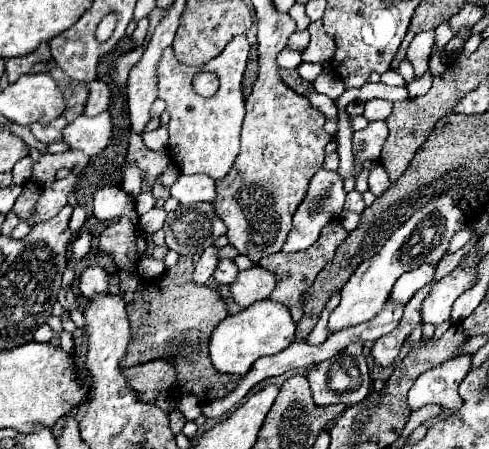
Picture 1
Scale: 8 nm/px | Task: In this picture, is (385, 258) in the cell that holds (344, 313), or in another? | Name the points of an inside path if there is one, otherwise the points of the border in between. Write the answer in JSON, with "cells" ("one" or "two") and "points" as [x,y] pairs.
{"cells":"one","points":[[344,312]]}

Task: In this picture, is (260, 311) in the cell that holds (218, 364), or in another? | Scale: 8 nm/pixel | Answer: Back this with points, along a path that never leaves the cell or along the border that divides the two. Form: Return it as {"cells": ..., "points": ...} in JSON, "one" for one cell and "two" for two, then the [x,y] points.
{"cells":"one","points":[[233,340],[249,335]]}

